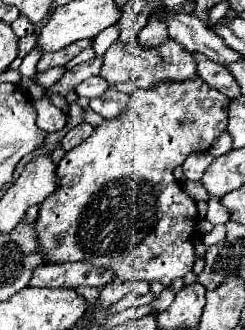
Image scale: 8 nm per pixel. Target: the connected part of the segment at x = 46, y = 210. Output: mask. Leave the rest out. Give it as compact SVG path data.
M201 77L195 79L187 79L187 81L177 81L177 83L159 83L153 89L137 89L131 95L129 107L127 111L117 117L117 119L107 119L103 125L99 125L93 135L89 139L85 139L81 145L77 145L75 149L71 149L59 163L57 167L57 177L59 177L59 187L57 191L47 197L41 203L39 209L39 217L35 221L35 233L37 233L37 241L39 241L39 249L45 257L47 263L65 263L65 261L87 261L93 263L97 267L107 267L107 269L115 269L115 277L113 283L125 283L125 281L159 281L161 285L169 287L175 279L185 277L189 271L193 271L193 263L195 263L195 249L193 249L193 231L195 231L195 201L181 189L181 185L175 181L173 177L173 169L177 165L181 165L189 153L193 151L209 151L209 147L213 145L213 141L219 139L219 135L223 131L227 131L227 97L217 91L211 89L205 81L201 81Z

